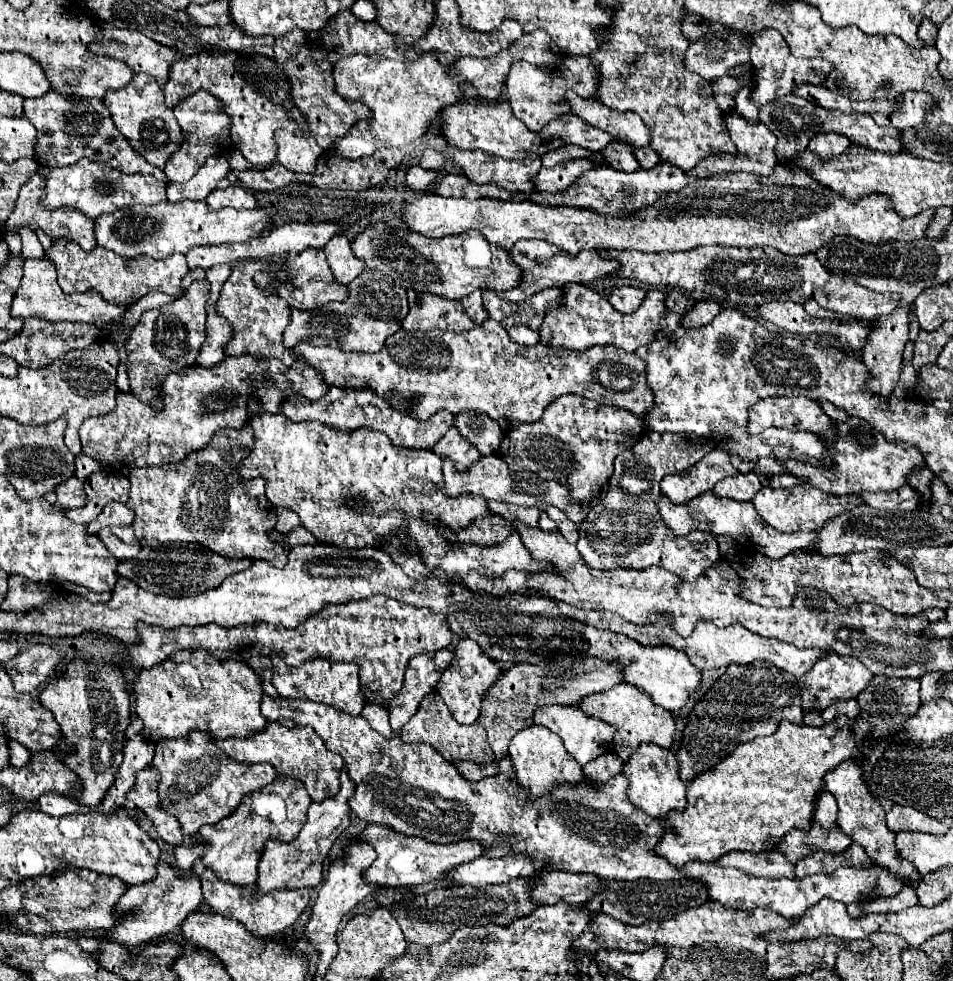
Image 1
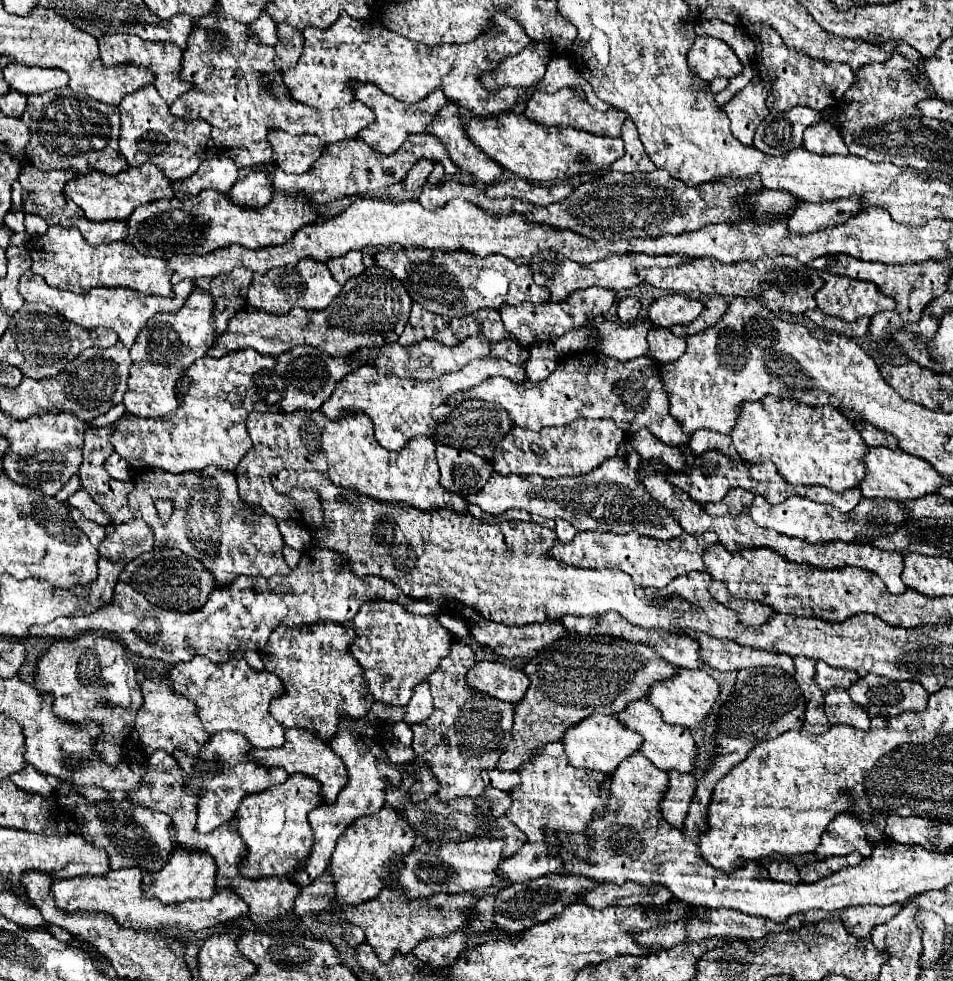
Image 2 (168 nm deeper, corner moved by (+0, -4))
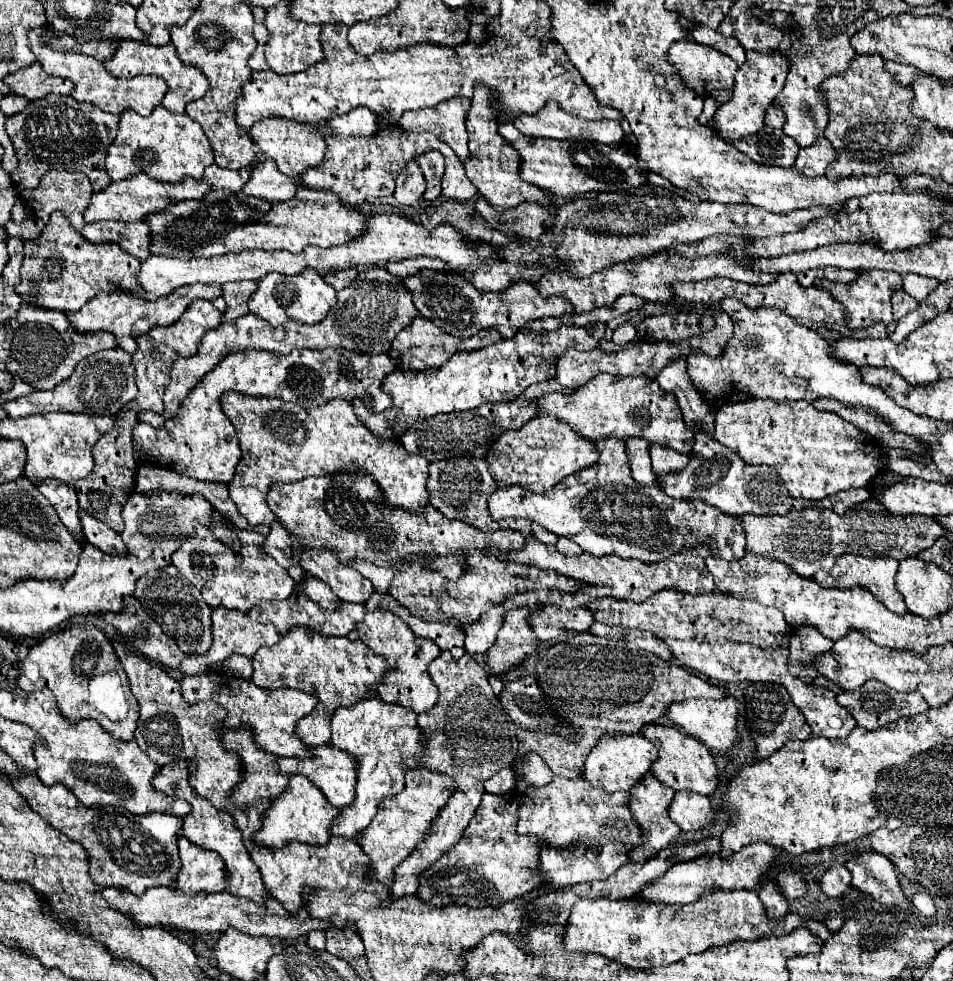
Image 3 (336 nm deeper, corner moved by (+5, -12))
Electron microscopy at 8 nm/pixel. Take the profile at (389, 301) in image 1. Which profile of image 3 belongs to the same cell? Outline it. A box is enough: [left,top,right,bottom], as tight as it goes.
[138,266,418,428]

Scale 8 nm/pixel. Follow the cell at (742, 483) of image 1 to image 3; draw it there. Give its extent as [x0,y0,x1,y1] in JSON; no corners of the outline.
[488,438,744,562]

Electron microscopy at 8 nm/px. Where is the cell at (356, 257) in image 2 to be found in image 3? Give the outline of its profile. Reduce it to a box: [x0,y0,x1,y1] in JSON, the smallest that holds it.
[324,268,356,290]

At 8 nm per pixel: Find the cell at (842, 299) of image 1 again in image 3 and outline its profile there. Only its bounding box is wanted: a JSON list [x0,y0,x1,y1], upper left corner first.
[816,270,902,328]

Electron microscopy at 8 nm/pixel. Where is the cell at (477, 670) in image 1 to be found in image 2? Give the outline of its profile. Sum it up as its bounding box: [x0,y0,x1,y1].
[467,660,529,704]

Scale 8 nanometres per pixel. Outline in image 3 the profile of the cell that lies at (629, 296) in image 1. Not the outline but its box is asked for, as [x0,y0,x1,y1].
[612,322,636,346]

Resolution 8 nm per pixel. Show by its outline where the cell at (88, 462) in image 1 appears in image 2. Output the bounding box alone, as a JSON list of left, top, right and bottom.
[105,454,131,480]

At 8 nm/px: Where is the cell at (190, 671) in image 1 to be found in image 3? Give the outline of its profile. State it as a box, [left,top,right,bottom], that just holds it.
[182,674,318,758]

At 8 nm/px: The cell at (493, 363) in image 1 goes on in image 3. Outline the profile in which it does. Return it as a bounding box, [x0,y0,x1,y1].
[538,374,694,454]

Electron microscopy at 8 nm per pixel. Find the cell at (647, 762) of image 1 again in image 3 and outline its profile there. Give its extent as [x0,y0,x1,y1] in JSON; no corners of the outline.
[670,790,718,830]

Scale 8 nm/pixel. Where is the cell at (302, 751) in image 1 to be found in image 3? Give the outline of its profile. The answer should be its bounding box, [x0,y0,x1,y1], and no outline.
[278,746,358,808]

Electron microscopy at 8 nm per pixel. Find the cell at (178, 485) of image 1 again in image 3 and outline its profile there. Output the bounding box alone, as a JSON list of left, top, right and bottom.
[172,526,296,612]

